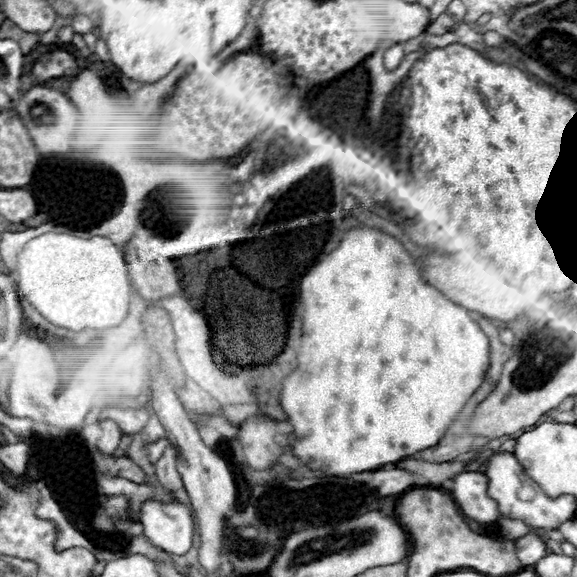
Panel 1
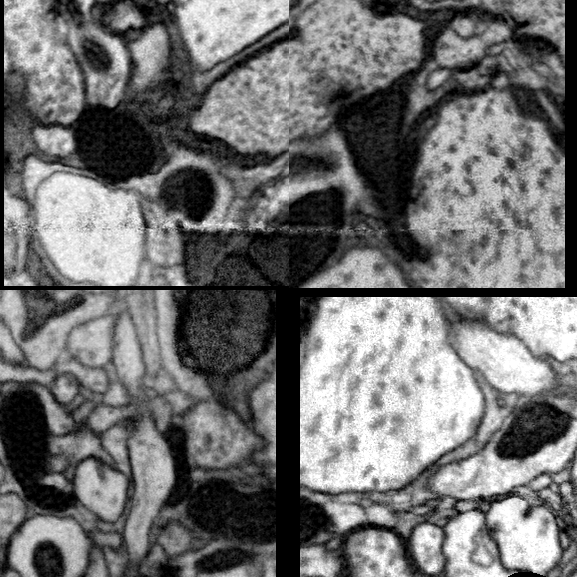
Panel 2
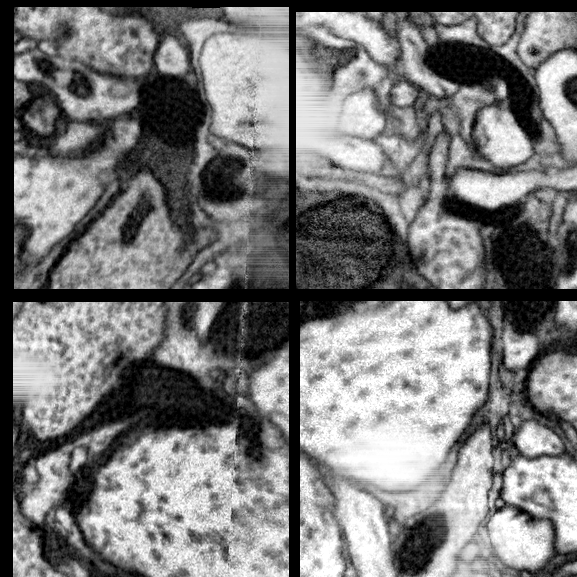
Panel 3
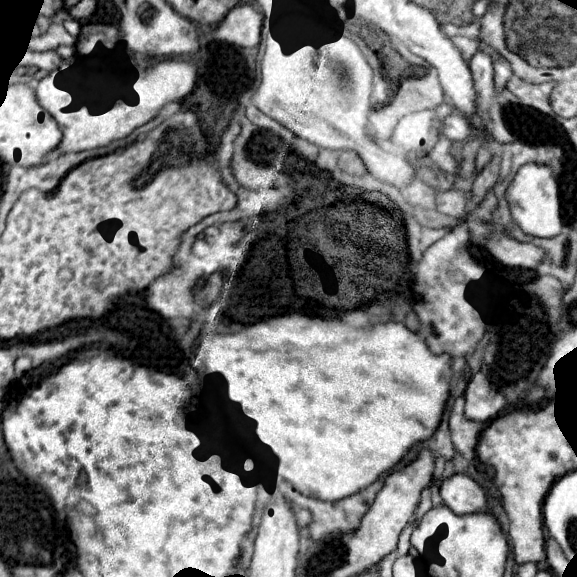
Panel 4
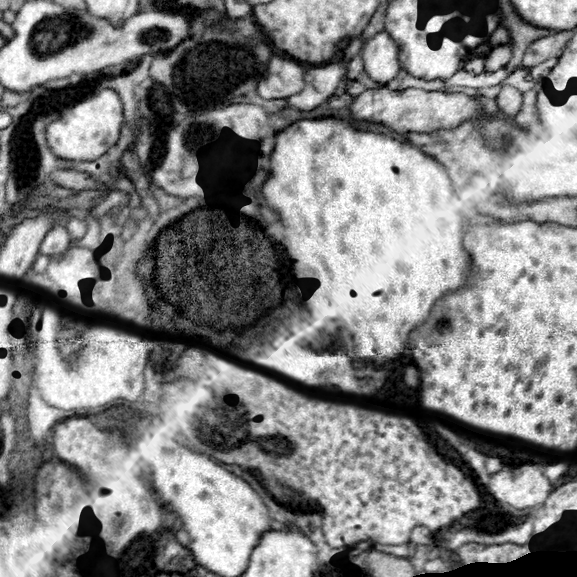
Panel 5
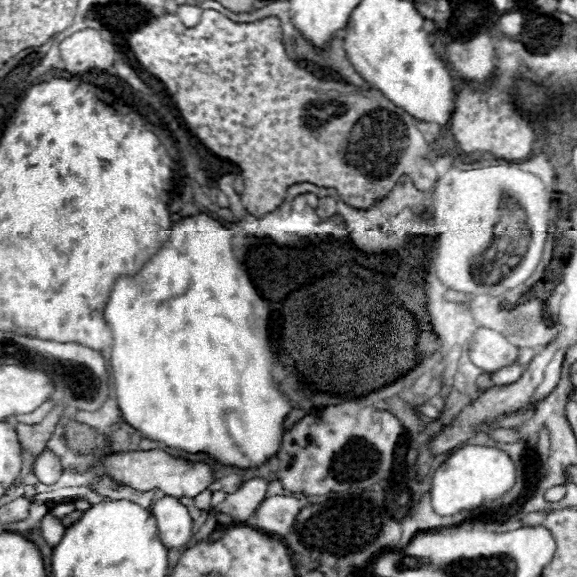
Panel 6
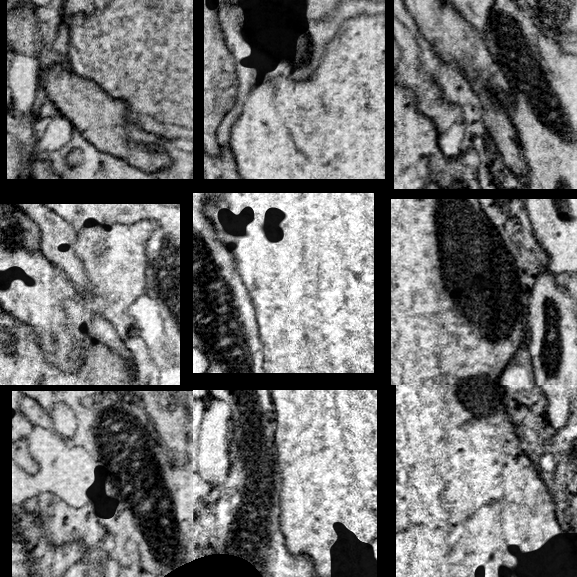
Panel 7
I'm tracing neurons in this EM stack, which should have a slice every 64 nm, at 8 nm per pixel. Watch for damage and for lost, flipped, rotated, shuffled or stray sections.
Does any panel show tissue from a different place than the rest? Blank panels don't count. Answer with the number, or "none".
7

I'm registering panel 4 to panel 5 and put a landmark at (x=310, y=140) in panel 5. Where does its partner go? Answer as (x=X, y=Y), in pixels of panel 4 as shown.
(x=422, y=392)

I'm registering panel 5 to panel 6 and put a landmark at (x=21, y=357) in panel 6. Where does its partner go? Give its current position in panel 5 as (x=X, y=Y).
(x=555, y=203)

